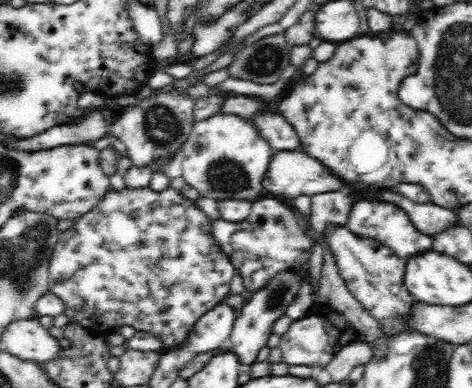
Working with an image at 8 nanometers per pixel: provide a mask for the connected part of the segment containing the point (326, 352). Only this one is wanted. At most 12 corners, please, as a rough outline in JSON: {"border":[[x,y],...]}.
{"border":[[345,314],[292,321],[277,347],[287,365],[316,370],[356,342]]}

